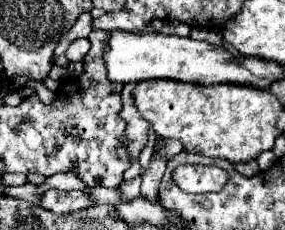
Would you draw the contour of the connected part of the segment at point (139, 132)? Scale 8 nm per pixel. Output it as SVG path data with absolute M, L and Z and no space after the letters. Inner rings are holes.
M125 85L123 89L123 111L121 111L121 117L127 121L127 137L129 137L129 155L131 155L131 161L135 161L141 153L141 149L147 145L147 131L151 129L149 121L145 121L139 111L135 109L133 105L133 95L131 95L133 87Z

